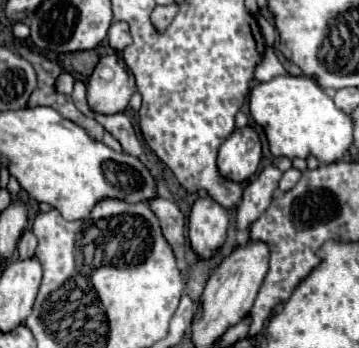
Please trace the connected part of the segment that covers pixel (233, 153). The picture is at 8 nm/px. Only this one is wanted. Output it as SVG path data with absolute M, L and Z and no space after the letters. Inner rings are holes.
M253 127L235 129L219 147L217 167L225 179L235 183L247 181L259 167L261 141Z

